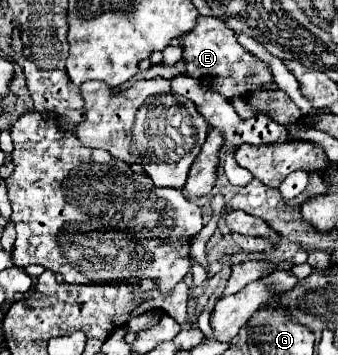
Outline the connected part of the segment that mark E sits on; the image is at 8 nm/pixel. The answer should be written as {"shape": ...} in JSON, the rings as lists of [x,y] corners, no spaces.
{"shape":[[[199,17],[195,29],[183,37],[183,59],[191,77],[207,81],[227,99],[241,97],[245,91],[253,91],[271,81],[271,69],[261,59],[245,51],[237,43],[235,33],[229,31],[229,27],[225,27],[225,23],[215,17]]]}

